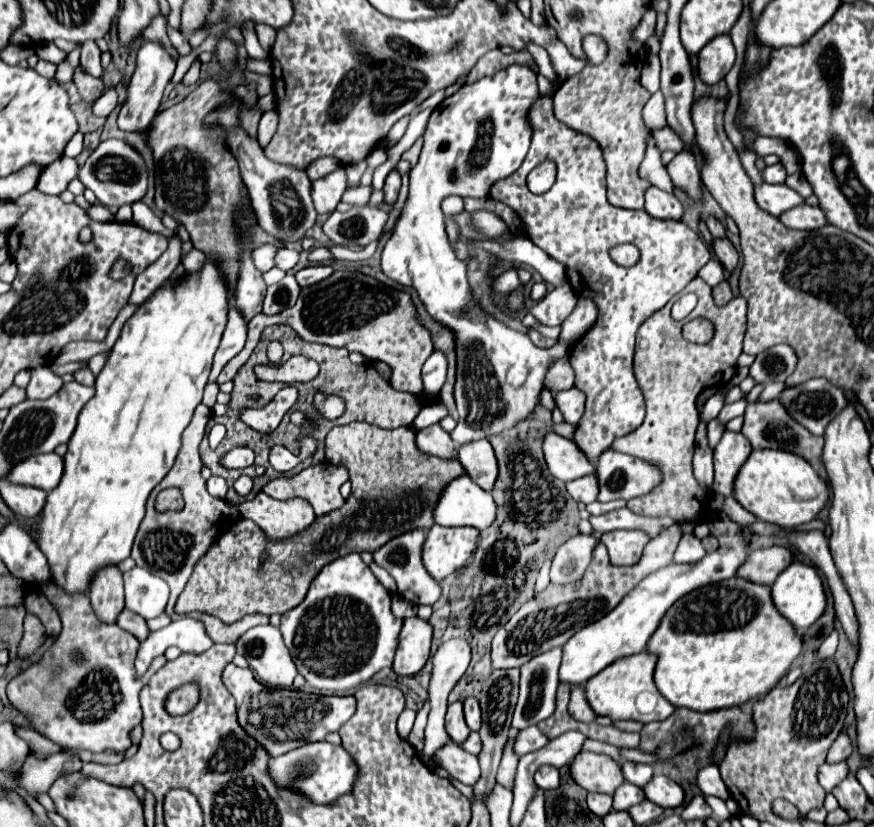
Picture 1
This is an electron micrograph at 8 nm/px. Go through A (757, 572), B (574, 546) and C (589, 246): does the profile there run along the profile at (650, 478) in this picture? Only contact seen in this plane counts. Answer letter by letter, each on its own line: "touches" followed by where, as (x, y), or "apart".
A: apart
B: apart
C: touches (602, 453)

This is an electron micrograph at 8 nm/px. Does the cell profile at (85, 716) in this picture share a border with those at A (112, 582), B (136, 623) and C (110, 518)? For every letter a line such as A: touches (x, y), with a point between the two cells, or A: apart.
A: touches (95, 614)
B: touches (127, 631)
C: touches (65, 592)

